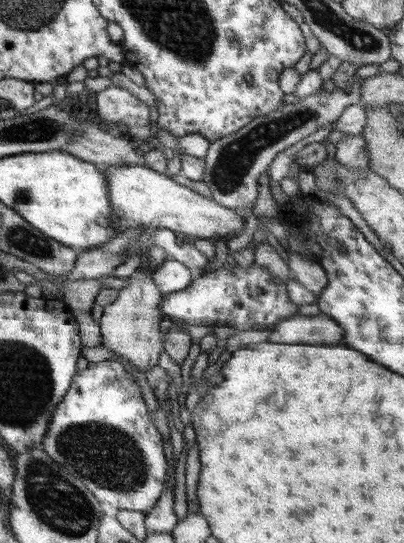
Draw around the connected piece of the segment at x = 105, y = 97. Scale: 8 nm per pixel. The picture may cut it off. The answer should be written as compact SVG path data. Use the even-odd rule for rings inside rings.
M112 86L97 93L97 115L109 123L124 123L134 127L130 137L136 136L144 141L154 140L148 133L151 109L134 97L129 91Z

